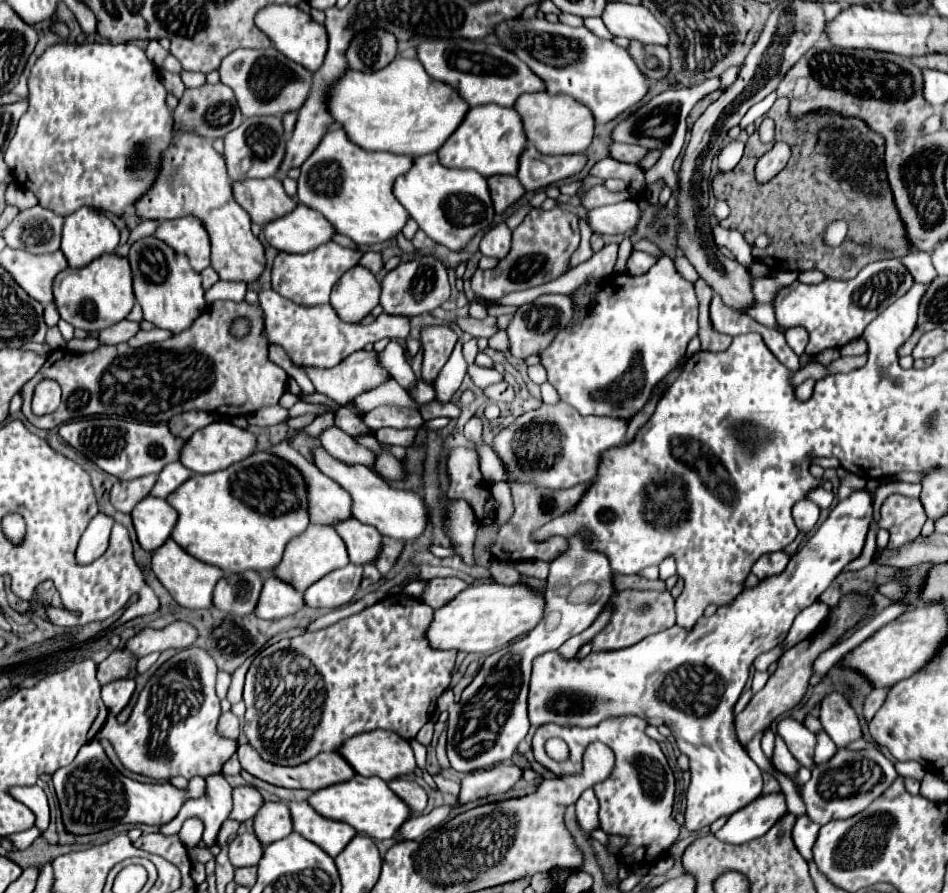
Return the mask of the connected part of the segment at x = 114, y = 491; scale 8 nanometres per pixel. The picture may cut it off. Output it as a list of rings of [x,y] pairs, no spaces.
[[[149,474],[149,476],[137,478],[137,480],[113,484],[113,488],[111,488],[111,504],[119,512],[131,512],[141,498],[149,496],[155,480],[157,480],[157,476]]]

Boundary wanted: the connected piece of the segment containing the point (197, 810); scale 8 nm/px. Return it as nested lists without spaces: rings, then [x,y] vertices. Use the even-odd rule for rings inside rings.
[[[221,774],[209,776],[205,796],[201,796],[197,800],[187,800],[183,804],[181,812],[175,816],[175,820],[163,824],[159,828],[159,832],[161,834],[177,834],[183,818],[197,816],[205,824],[205,844],[213,846],[217,832],[219,832],[221,824],[227,820],[229,812],[231,812],[231,786],[227,784],[227,780]]]

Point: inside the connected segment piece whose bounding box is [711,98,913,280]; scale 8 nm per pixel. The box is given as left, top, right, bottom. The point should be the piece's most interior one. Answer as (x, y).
(836, 170)

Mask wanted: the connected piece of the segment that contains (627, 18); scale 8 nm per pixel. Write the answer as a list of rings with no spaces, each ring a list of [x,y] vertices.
[[[607,2],[601,20],[613,36],[623,36],[629,40],[639,40],[643,44],[667,46],[669,36],[665,28],[655,20],[655,16],[639,6],[627,2]]]

